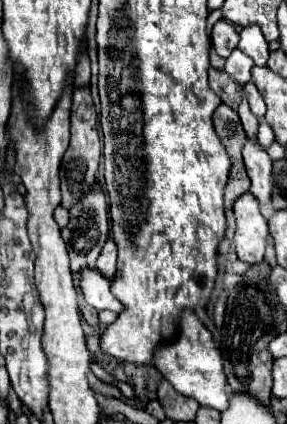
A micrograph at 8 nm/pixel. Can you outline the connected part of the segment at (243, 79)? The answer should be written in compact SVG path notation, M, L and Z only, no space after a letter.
M236 49L236 51L226 59L226 65L224 65L224 69L226 69L226 71L232 75L232 79L238 81L240 85L246 85L246 83L252 79L252 75L250 75L252 67L254 67L254 61L252 61L248 55L244 55L240 49Z

